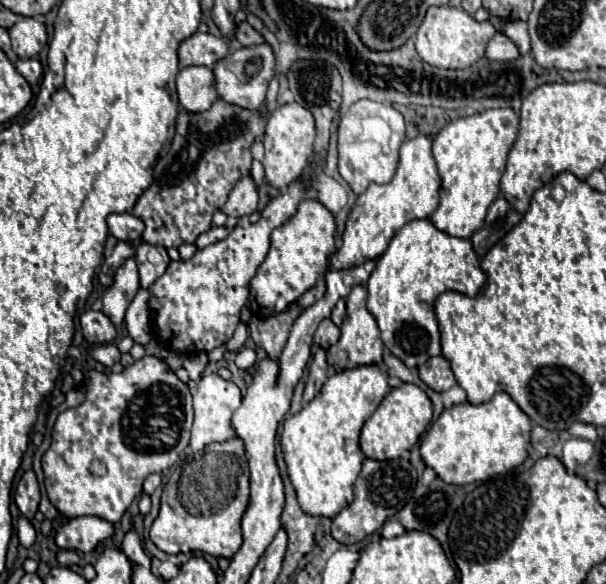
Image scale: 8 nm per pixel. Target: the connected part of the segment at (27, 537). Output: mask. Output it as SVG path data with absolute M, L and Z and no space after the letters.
M20 517L16 531L18 531L20 545L22 545L22 547L26 547L26 549L28 549L28 547L32 547L32 543L34 543L34 539L36 539L36 531L34 531L34 527L32 527L24 517Z

